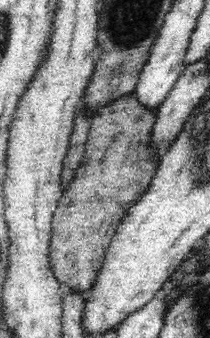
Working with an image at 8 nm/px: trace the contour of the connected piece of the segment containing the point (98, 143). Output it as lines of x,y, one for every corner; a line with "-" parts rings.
134,91
114,98
99,107
93,115
80,167
75,170
70,185
64,189
62,199
54,210
50,243
50,267
64,288
87,292
94,284
105,262
112,236
126,210
147,190
156,174
161,158
152,145
158,106
148,108
135,96

